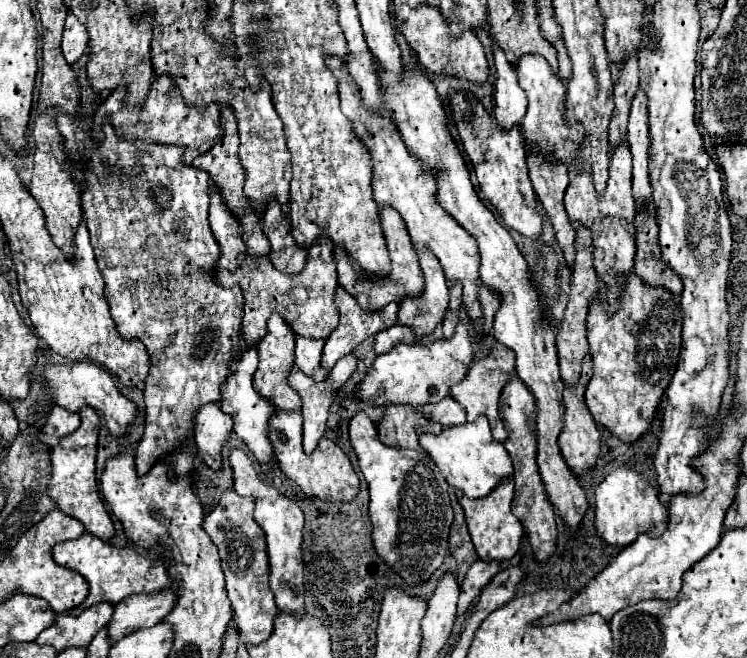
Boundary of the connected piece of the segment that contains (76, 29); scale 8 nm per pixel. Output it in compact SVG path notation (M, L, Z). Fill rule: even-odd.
M69 12L67 20L65 20L65 30L63 30L63 42L61 42L61 50L63 56L69 64L75 64L87 48L87 32L85 26Z

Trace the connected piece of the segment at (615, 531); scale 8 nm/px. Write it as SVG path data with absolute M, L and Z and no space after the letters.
M617 468L595 490L595 528L607 544L625 548L639 534L661 536L667 528L667 508L659 502L657 490L641 474L629 468Z

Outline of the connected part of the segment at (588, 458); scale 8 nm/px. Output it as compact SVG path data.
M585 358L579 384L575 388L565 388L565 392L563 392L563 402L565 402L567 412L565 412L565 428L563 428L561 436L559 436L559 448L561 448L561 456L565 458L567 466L577 476L589 472L595 466L595 462L599 458L599 450L601 450L601 434L599 434L597 424L591 418L591 412L589 412L589 408L585 404L585 388L587 388L587 384L591 380L591 374L593 374L593 364L591 364L589 358Z

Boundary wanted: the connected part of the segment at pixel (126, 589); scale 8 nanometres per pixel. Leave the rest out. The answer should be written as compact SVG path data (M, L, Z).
M83 534L77 540L67 540L57 544L53 548L53 558L57 560L57 564L79 572L89 584L89 596L81 606L71 610L73 616L79 616L83 610L91 608L97 602L109 602L115 606L127 596L157 594L171 586L171 580L167 576L167 568L163 562L153 562L149 556L137 554L131 548L115 548L93 534Z

